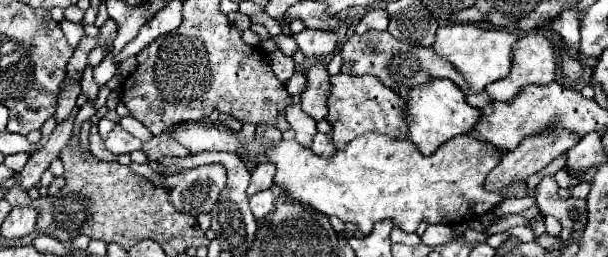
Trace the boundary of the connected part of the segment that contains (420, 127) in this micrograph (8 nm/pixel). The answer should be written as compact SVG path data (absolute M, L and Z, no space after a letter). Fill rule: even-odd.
M433 79L425 85L419 85L409 91L407 97L407 123L409 123L409 139L417 143L423 155L435 153L443 143L457 135L467 135L473 131L481 117L481 111L471 107L465 101L461 89L447 79Z

